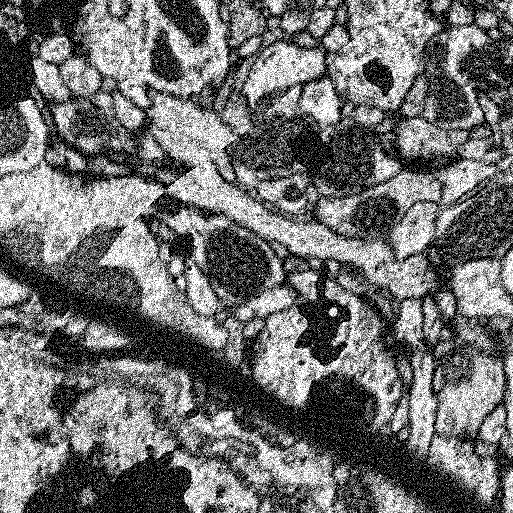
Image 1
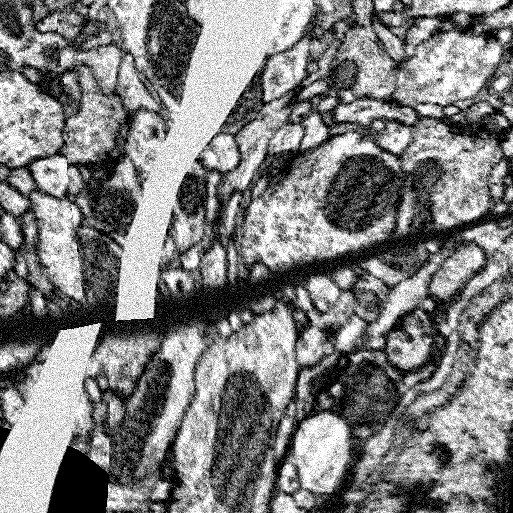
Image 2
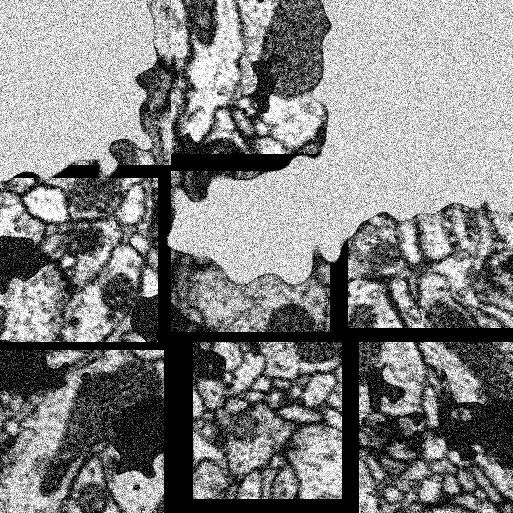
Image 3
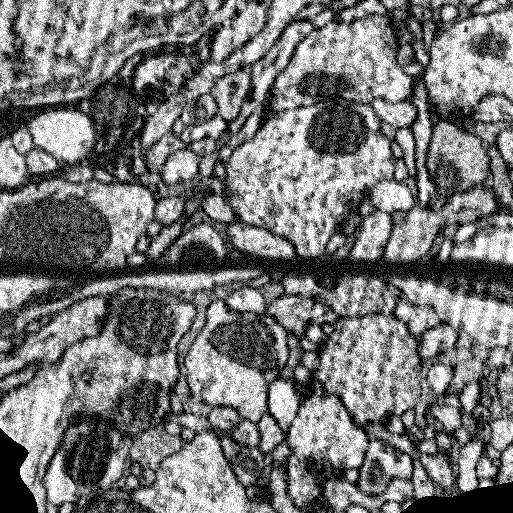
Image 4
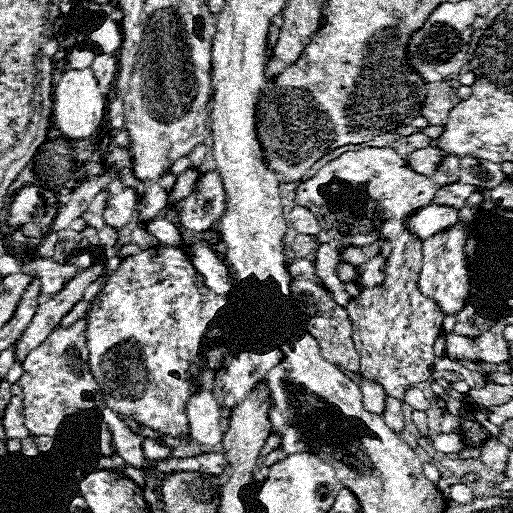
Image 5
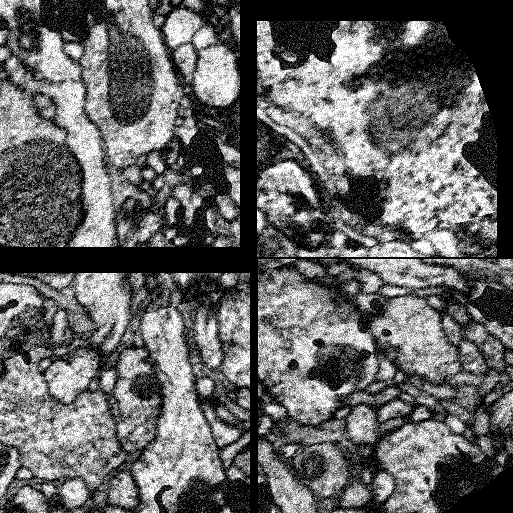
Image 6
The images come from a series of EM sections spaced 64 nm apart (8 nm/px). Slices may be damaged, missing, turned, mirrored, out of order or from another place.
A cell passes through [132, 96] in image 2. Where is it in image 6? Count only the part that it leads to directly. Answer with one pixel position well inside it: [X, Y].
[124, 492]

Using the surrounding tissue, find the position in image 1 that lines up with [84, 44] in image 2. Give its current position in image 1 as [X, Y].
[506, 127]

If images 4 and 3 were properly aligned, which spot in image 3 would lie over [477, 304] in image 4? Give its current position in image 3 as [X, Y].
[62, 429]

